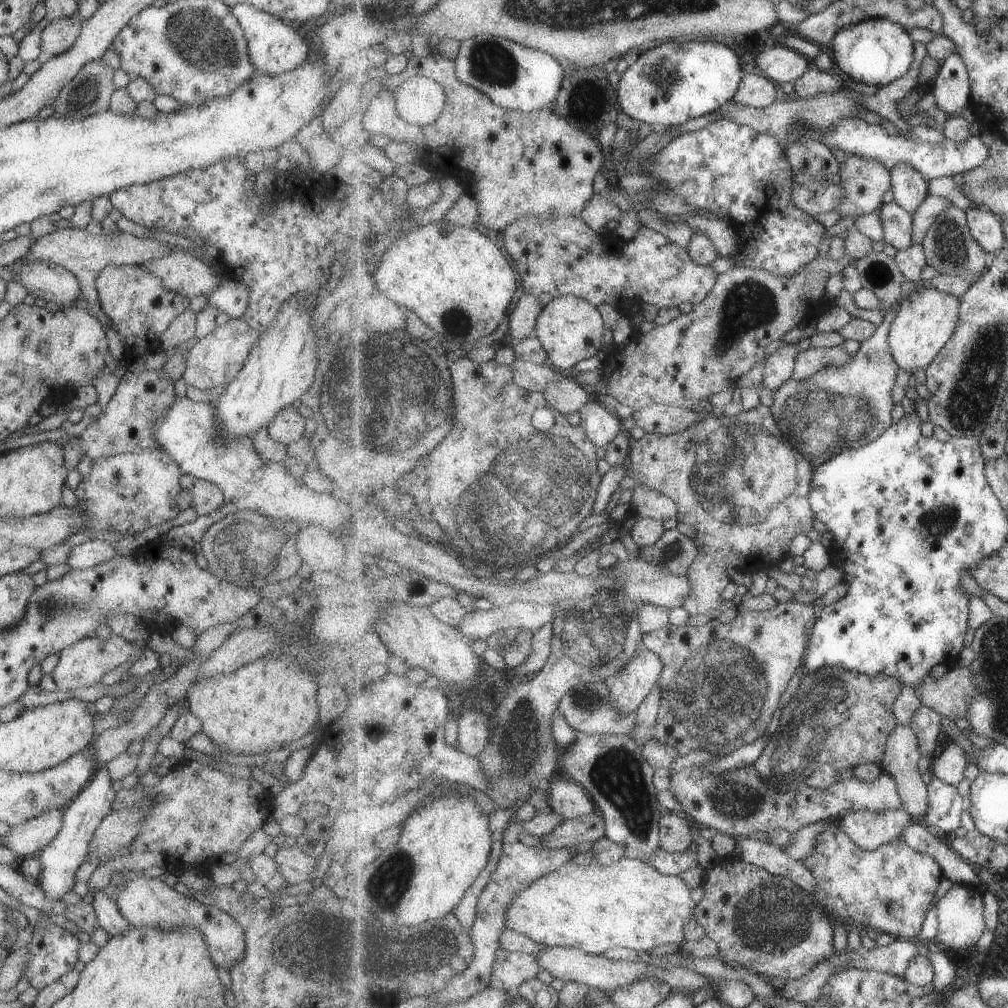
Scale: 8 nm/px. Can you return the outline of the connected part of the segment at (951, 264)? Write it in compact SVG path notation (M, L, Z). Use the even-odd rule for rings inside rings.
M956 204L948 207L946 212L939 214L936 222L929 228L926 240L926 254L930 266L934 267L941 274L955 277L976 277L978 280L996 259L995 254L989 253L976 240L969 225L967 211L958 208Z

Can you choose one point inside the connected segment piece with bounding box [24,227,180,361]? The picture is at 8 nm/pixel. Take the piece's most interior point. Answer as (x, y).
(82, 253)

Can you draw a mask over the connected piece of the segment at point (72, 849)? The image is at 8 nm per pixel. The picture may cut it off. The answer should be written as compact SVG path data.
M106 764L97 766L93 775L89 778L86 788L82 789L77 797L64 808L63 825L60 832L39 853L41 873L36 882L51 899L60 899L70 891L76 882L76 870L88 860L90 839L95 828L102 819L113 811L113 800L117 795L112 787L112 779Z

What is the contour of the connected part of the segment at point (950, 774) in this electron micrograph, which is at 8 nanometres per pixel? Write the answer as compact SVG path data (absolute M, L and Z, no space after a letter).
M952 743L933 760L929 776L940 778L945 783L958 787L966 779L966 770L971 763L966 752L962 745Z

